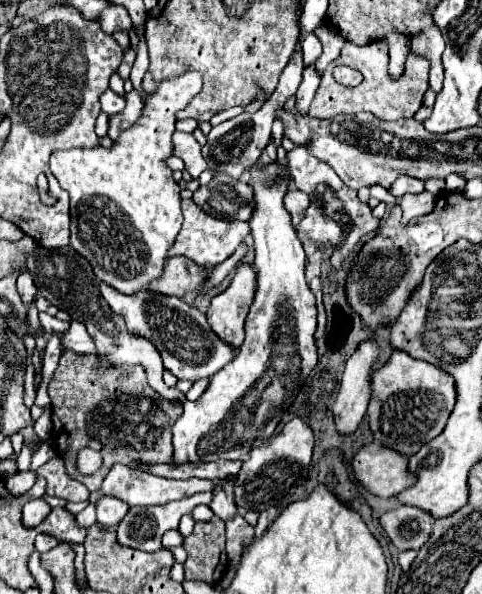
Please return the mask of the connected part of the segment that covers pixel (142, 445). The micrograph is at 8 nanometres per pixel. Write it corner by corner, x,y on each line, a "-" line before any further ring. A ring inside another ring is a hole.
65,350
59,368
49,384
49,398
53,406
53,436
55,444
65,460
67,472
79,476
91,492
101,486
105,474
113,464
139,462
171,462
171,428
175,420
183,414
183,406
161,398
147,382
147,372
140,365
115,366
97,355
76,354
-
65,430
65,440
63,440
-
65,442
65,448
61,444
-
83,448
93,448
101,452
103,464
91,474
83,476
77,470
77,454

